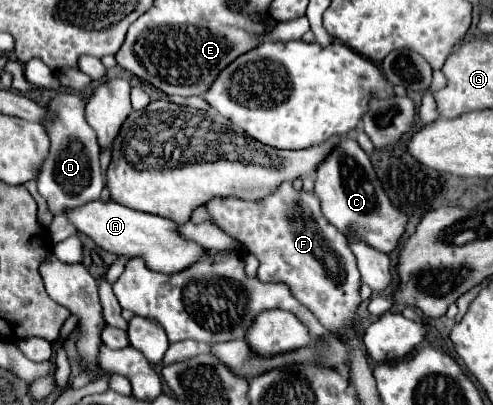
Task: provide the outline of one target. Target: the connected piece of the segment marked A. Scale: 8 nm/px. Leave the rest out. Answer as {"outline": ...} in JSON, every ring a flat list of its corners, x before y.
{"outline":[[93,200,87,202,85,206,77,206,77,210,65,210,65,218,85,236,89,236,97,246,103,250,109,250,113,254,123,254,129,258,143,256,147,266,157,272,173,274,189,268,191,264,199,262,205,254,205,248,199,246,193,240,181,238,175,230,175,222,169,222,161,216,131,210,127,206,121,206,113,200,103,202,103,200]]}

